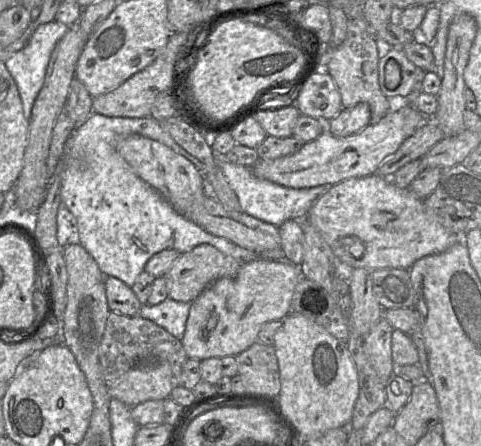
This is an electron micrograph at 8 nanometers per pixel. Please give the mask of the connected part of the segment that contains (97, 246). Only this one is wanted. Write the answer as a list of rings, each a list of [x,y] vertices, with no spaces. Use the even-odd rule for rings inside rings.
[[[92,112],[86,122],[68,137],[56,170],[61,174],[61,202],[67,206],[77,220],[80,244],[95,259],[105,276],[116,277],[132,289],[147,262],[156,253],[165,249],[175,249],[180,253],[185,253],[200,244],[210,244],[223,254],[239,261],[250,262],[259,258],[259,253],[243,248],[225,238],[214,236],[184,217],[157,190],[142,180],[117,151],[117,144],[131,134],[156,140],[187,158],[204,176],[204,193],[214,196],[214,190],[205,178],[205,164],[177,144],[157,120],[151,116],[144,118],[108,117]]]

